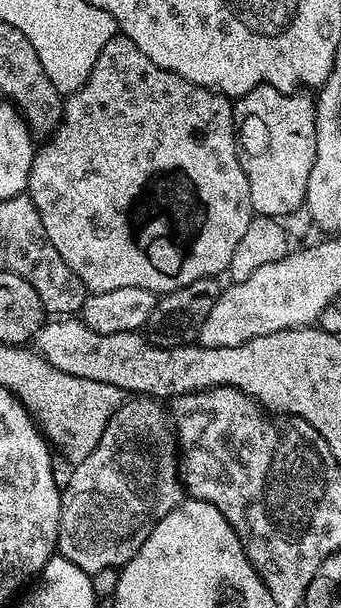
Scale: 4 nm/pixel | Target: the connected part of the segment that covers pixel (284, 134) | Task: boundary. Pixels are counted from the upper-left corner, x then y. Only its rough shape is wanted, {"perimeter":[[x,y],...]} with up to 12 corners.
{"perimeter":[[308,93],[233,102],[251,204],[300,211],[317,155]]}

